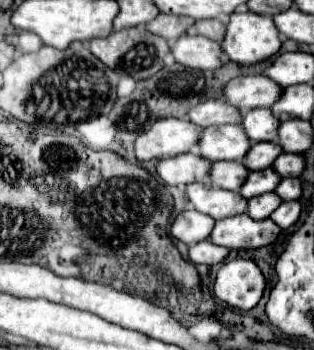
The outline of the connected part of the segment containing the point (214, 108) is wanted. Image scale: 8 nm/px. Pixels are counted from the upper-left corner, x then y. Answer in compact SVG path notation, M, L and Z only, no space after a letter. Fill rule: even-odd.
M209 99L203 103L197 103L195 107L189 107L187 117L191 123L199 127L211 127L211 125L225 125L225 123L241 123L241 113L227 105L223 99Z

